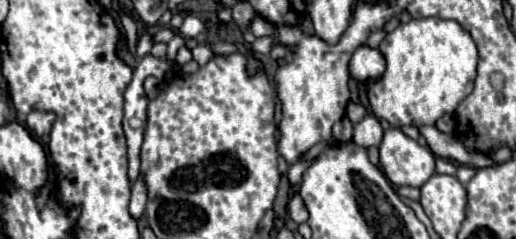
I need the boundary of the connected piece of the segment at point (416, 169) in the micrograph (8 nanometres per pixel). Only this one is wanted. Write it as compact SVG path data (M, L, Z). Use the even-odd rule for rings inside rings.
M400 128L384 130L380 150L380 166L394 186L420 188L434 174L434 154L408 138Z

